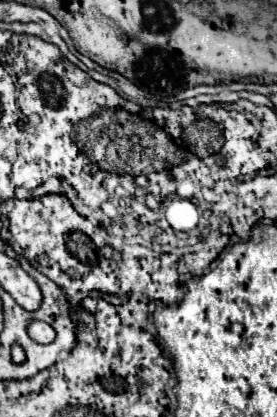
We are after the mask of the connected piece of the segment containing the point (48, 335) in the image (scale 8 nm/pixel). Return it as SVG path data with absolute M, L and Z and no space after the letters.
M30 321L28 323L28 335L36 343L52 343L54 337L56 337L54 329L48 323L44 323L44 321Z

